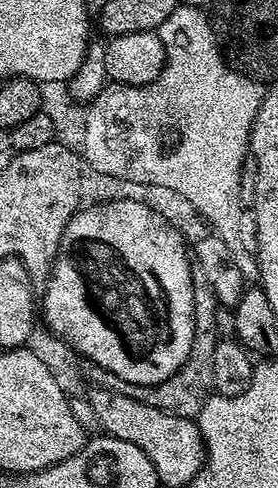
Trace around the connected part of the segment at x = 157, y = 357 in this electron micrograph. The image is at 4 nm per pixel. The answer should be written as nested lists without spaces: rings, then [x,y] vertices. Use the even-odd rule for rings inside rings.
[[[112,201],[106,205],[90,205],[82,208],[67,223],[65,234],[61,240],[61,249],[57,252],[57,258],[53,264],[53,272],[49,274],[49,280],[44,286],[44,289],[46,288],[45,297],[43,293],[39,301],[43,321],[49,324],[51,332],[65,337],[66,343],[75,352],[82,353],[86,357],[84,359],[86,362],[103,367],[110,378],[126,381],[132,385],[158,385],[171,379],[171,375],[175,375],[175,371],[179,371],[179,367],[183,367],[183,363],[189,358],[190,351],[193,350],[193,330],[195,328],[195,322],[193,322],[193,277],[195,281],[195,273],[191,268],[191,257],[187,252],[187,245],[185,249],[185,244],[187,244],[186,238],[167,220],[164,213],[147,207],[143,203]]]

